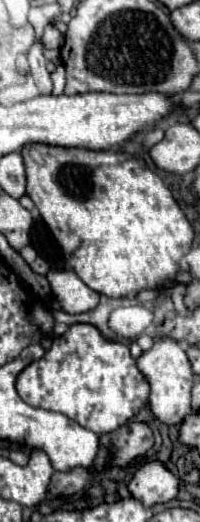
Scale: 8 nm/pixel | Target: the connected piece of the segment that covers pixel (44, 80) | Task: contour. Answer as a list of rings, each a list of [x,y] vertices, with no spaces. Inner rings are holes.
[[[34,43],[30,53],[28,53],[28,63],[30,63],[30,75],[40,91],[40,95],[50,95],[52,91],[52,79],[50,79],[50,73],[46,69],[46,59],[42,55],[42,49],[44,45],[42,43]]]

